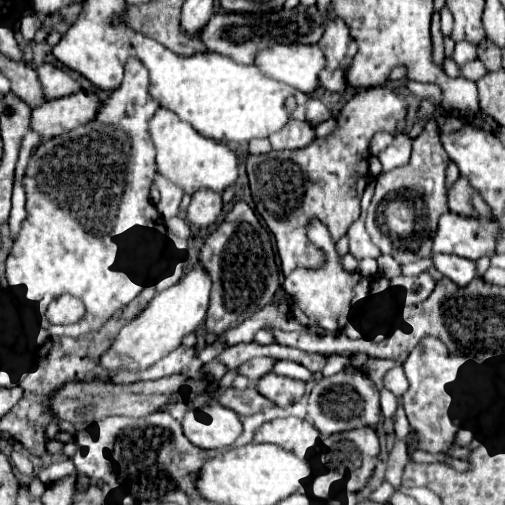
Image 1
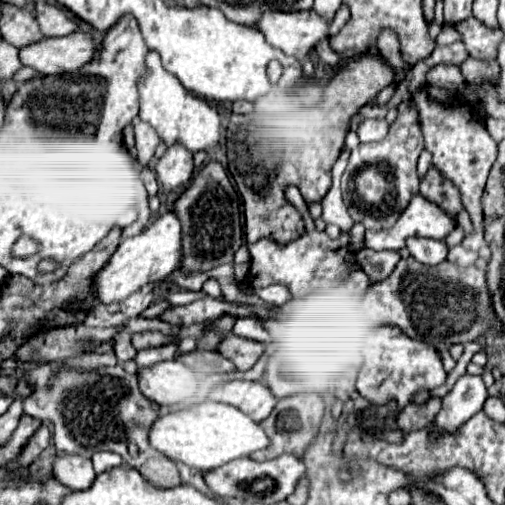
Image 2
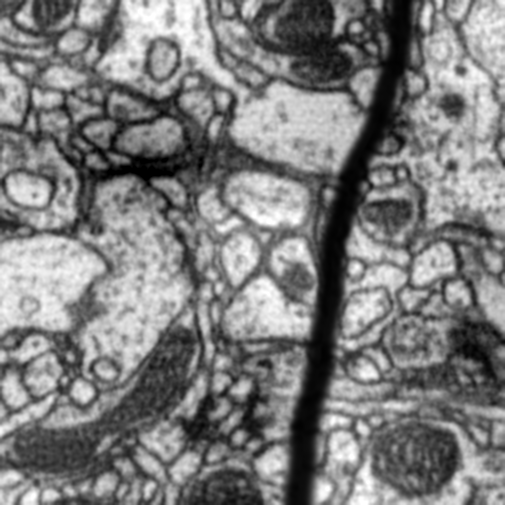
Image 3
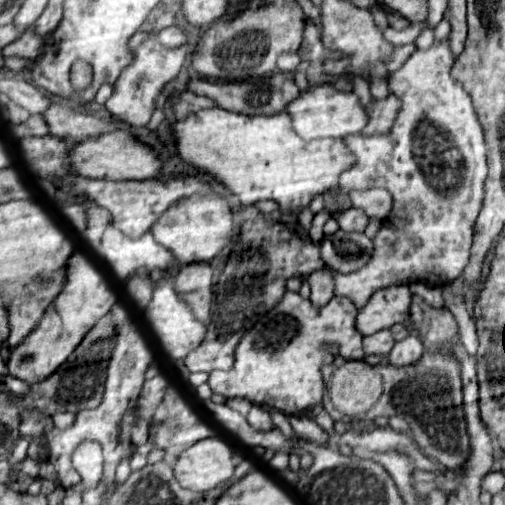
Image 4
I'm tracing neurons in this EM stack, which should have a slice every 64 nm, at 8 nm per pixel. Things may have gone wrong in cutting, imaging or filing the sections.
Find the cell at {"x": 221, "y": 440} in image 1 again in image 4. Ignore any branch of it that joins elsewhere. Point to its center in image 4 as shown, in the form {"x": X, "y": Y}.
{"x": 209, "y": 465}

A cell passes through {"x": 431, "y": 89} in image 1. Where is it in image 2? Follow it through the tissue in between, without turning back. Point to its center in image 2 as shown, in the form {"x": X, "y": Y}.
{"x": 389, "y": 45}

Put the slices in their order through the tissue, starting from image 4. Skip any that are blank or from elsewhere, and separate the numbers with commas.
4, 3, 2, 1

